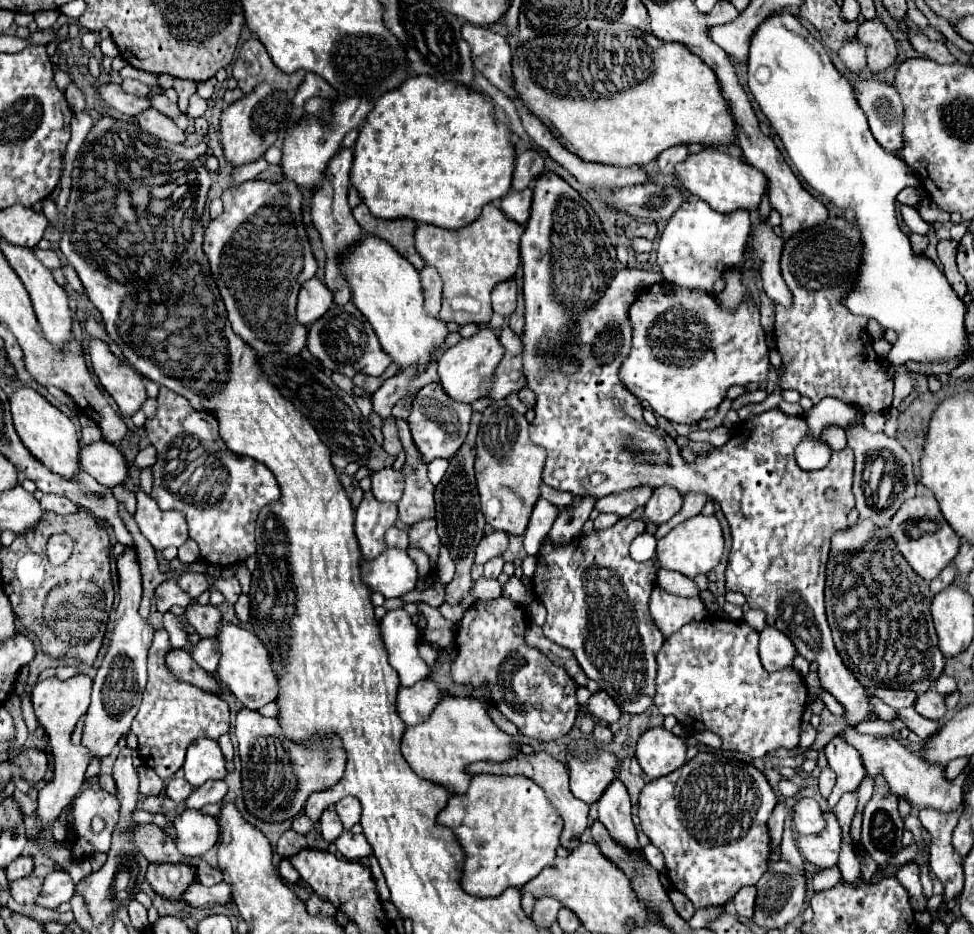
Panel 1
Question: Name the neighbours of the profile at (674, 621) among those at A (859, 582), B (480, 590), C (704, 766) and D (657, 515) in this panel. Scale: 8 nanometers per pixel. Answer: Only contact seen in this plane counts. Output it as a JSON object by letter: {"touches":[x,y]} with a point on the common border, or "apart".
{"A":"apart","B":"apart","C":"apart","D":"apart"}

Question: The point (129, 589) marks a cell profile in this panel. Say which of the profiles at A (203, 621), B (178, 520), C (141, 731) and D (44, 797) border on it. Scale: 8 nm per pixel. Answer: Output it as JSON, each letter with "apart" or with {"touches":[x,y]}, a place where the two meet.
{"A":"apart","B":"apart","C":{"touches":[147,680]},"D":{"touches":[90,695]}}

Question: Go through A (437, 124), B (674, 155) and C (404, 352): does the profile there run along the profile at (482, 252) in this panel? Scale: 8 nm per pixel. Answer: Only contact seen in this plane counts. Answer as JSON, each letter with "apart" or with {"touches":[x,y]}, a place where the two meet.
{"A":{"touches":[461,226]},"B":"apart","C":{"touches":[442,319]}}

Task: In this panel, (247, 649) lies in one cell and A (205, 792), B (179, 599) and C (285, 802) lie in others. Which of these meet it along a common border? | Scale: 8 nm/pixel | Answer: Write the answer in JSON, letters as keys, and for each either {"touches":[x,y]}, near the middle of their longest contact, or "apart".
{"A":"apart","B":"apart","C":{"touches":[251,708]}}

